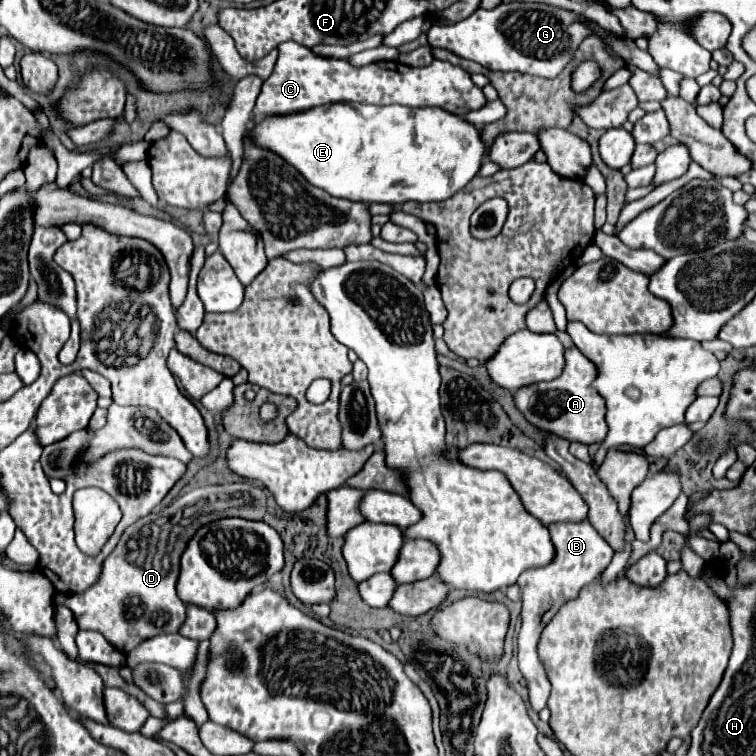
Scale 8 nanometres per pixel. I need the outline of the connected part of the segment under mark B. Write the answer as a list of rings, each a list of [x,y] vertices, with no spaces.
[[[588,520],[548,524],[548,530],[550,530],[552,544],[556,548],[552,562],[548,566],[526,570],[524,574],[520,574],[520,580],[518,580],[520,594],[522,594],[522,630],[518,636],[518,662],[520,662],[520,672],[528,682],[530,706],[536,712],[540,712],[546,706],[546,700],[550,694],[550,680],[548,680],[548,674],[546,674],[544,666],[540,664],[540,658],[536,652],[540,634],[542,634],[544,626],[560,610],[560,606],[566,600],[574,598],[580,592],[582,584],[592,582],[596,578],[596,574],[600,570],[604,570],[614,556],[614,550],[596,532],[596,528],[592,528],[592,524]]]

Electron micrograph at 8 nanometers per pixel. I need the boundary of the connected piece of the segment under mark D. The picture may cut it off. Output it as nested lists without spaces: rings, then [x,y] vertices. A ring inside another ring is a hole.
[[[248,480],[226,486],[204,486],[174,500],[168,510],[150,514],[134,522],[112,554],[104,560],[100,578],[82,594],[66,598],[80,630],[100,632],[120,652],[130,652],[140,640],[162,632],[178,632],[186,618],[186,604],[176,596],[176,576],[180,572],[180,552],[194,536],[196,528],[224,516],[262,520],[266,512],[266,494],[258,484]]]

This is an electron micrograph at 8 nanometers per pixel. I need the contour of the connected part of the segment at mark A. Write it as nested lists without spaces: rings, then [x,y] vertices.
[[[574,346],[564,350],[564,358],[566,358],[566,364],[558,378],[550,382],[524,386],[514,394],[516,408],[524,414],[524,418],[534,428],[540,428],[542,432],[556,434],[568,442],[582,442],[582,444],[598,442],[600,444],[606,438],[608,426],[604,422],[604,414],[606,414],[604,398],[590,388],[590,382],[596,378],[596,368]]]

